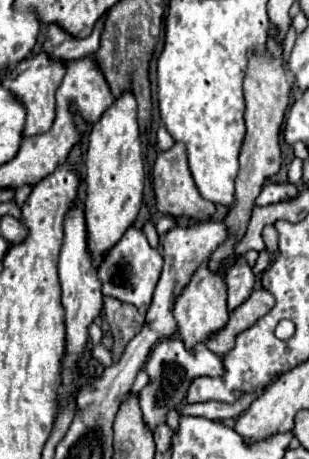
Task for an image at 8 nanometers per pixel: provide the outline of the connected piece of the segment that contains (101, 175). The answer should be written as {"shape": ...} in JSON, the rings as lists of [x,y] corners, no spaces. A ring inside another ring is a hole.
{"shape":[[[126,89],[94,123],[88,135],[86,153],[86,227],[88,245],[94,257],[94,265],[102,263],[104,253],[120,241],[124,231],[134,223],[142,207],[144,191],[144,159],[142,159],[142,139],[136,121],[136,99],[130,89]]]}

